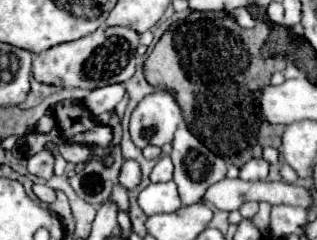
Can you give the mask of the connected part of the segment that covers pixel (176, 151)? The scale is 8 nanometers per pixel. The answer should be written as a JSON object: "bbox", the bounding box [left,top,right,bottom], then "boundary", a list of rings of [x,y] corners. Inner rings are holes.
{"bbox":[170,128,226,206],"boundary":[[[178,128],[176,130],[170,158],[174,162],[174,178],[172,180],[178,186],[178,196],[180,196],[184,206],[200,202],[204,192],[212,184],[216,184],[218,180],[222,180],[226,176],[226,162],[220,156],[214,156],[194,134],[190,134],[188,128]]]}

